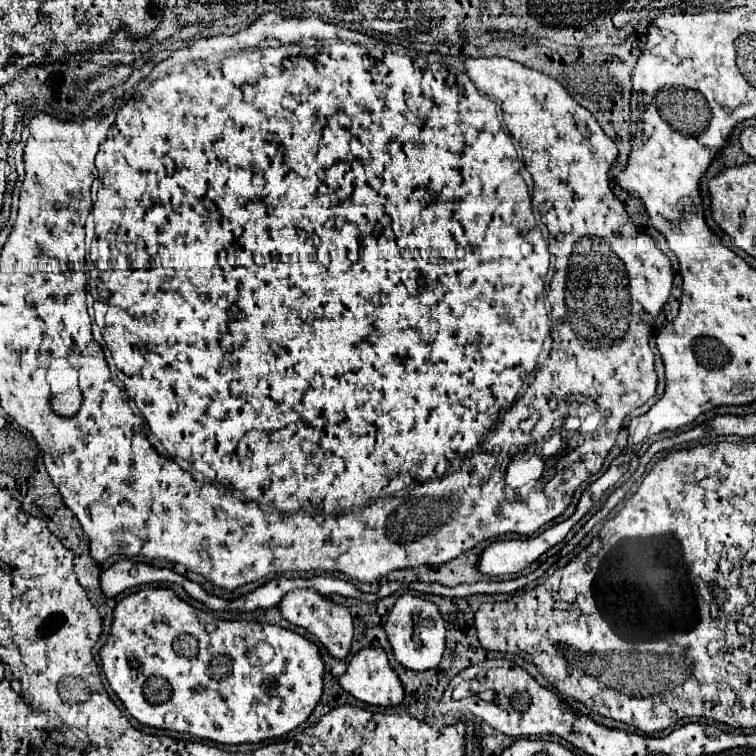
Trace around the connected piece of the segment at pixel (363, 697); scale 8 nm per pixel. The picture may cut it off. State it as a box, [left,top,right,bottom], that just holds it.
[340,648,404,708]

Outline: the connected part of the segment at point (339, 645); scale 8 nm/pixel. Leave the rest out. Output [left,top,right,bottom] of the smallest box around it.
[278,588,354,658]

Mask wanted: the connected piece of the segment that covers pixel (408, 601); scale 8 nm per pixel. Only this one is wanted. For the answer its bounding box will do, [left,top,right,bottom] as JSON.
[385,596,446,672]

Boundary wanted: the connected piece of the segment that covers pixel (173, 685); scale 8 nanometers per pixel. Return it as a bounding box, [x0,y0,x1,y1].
[100,588,324,744]

